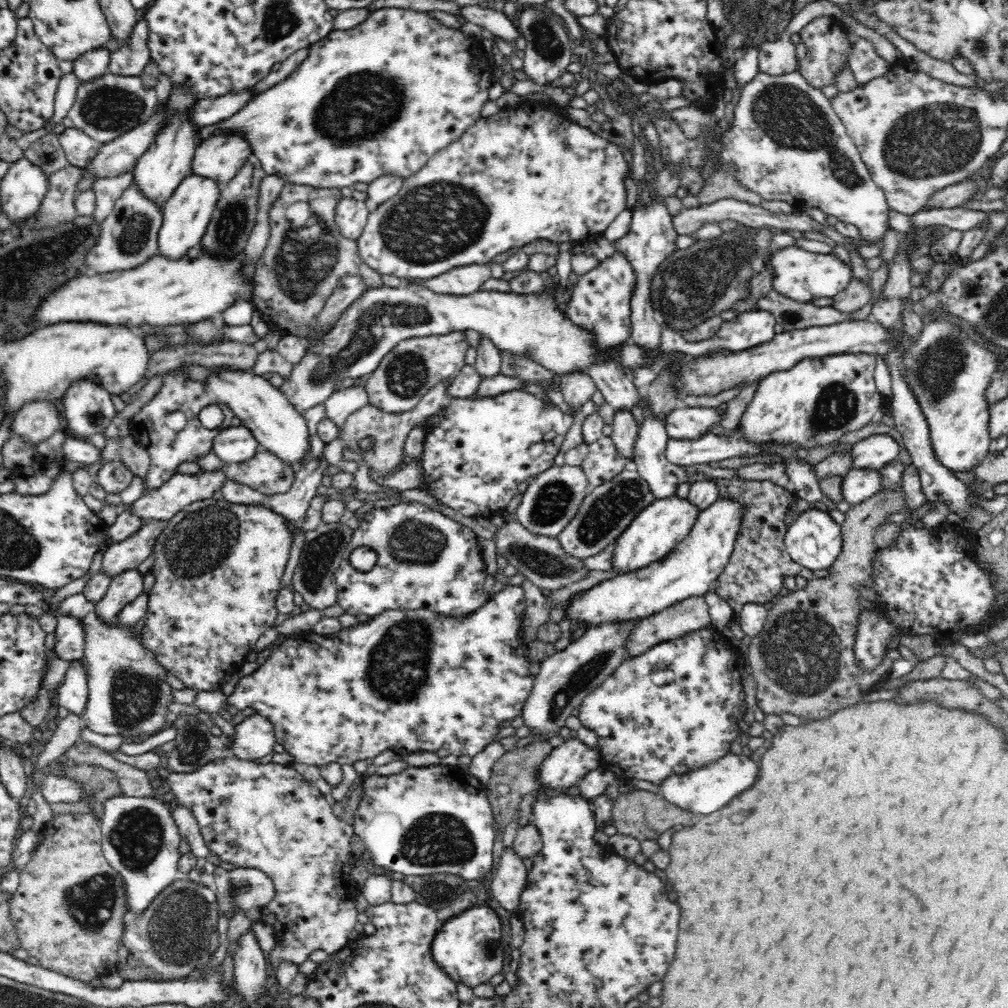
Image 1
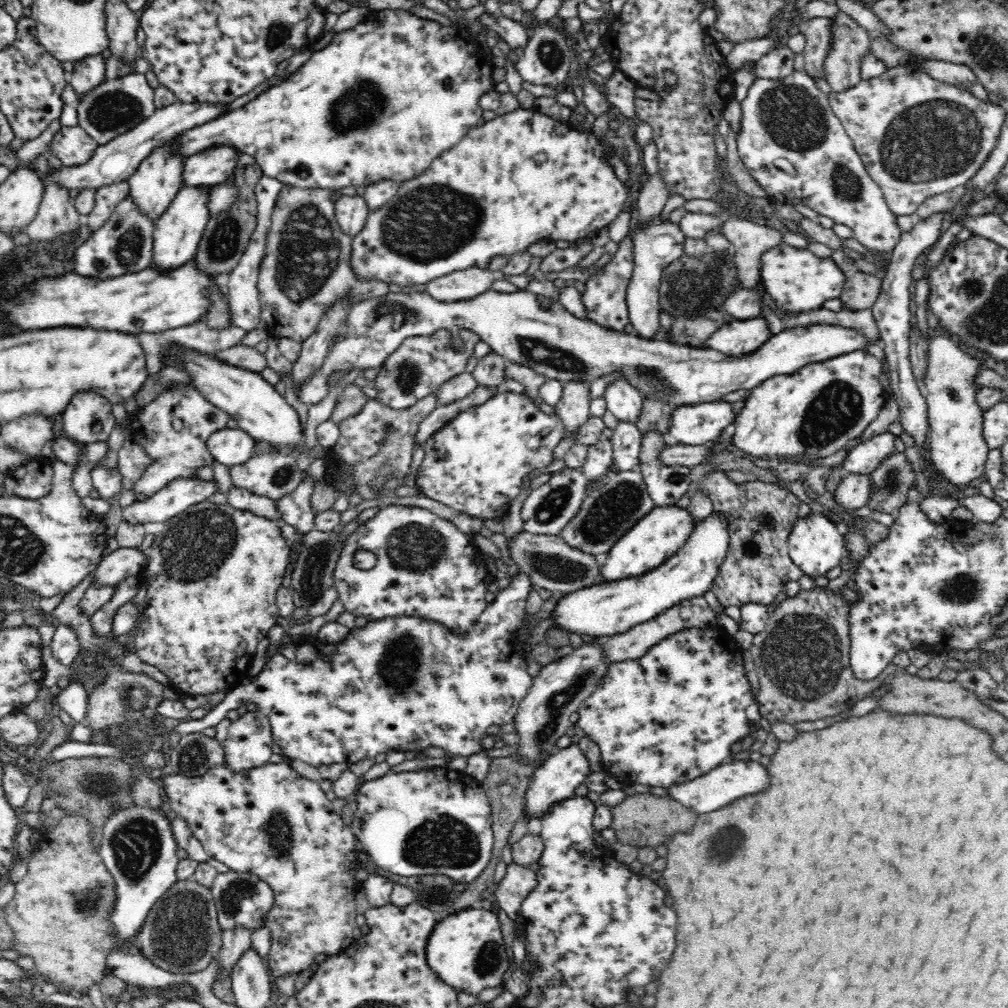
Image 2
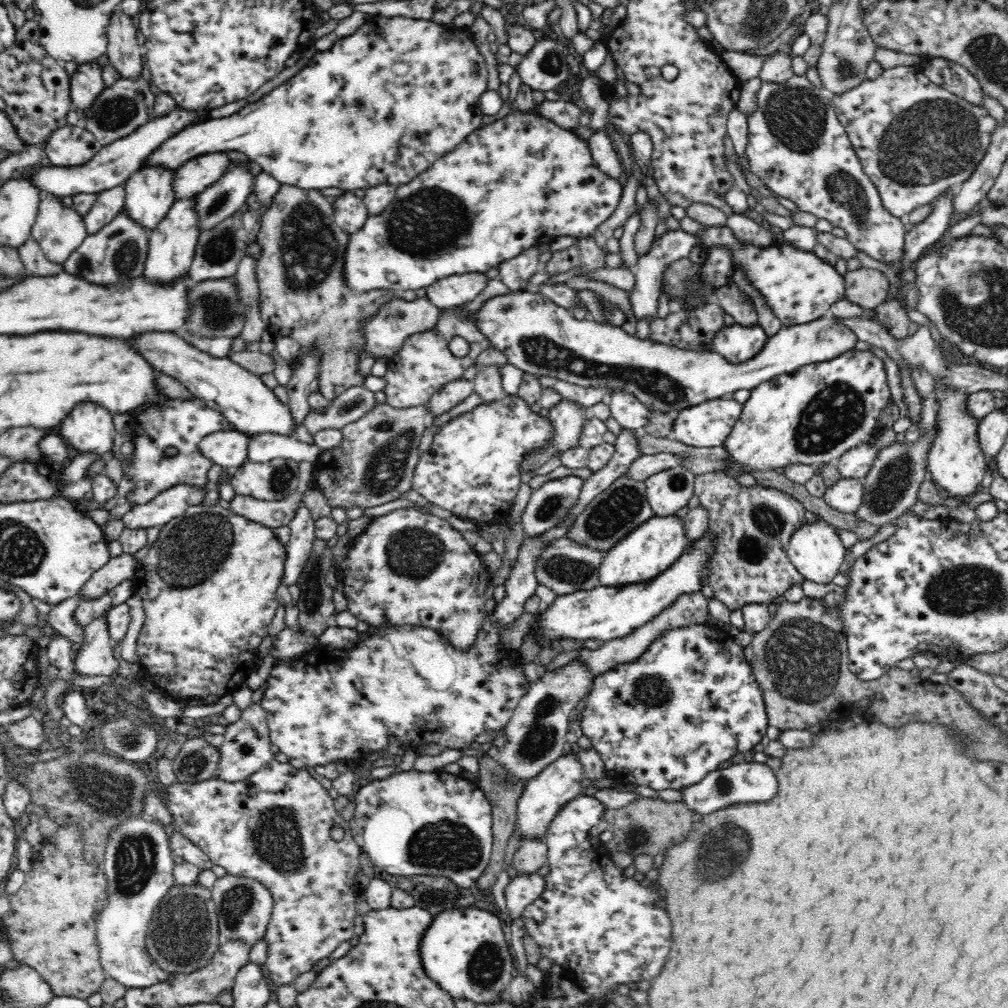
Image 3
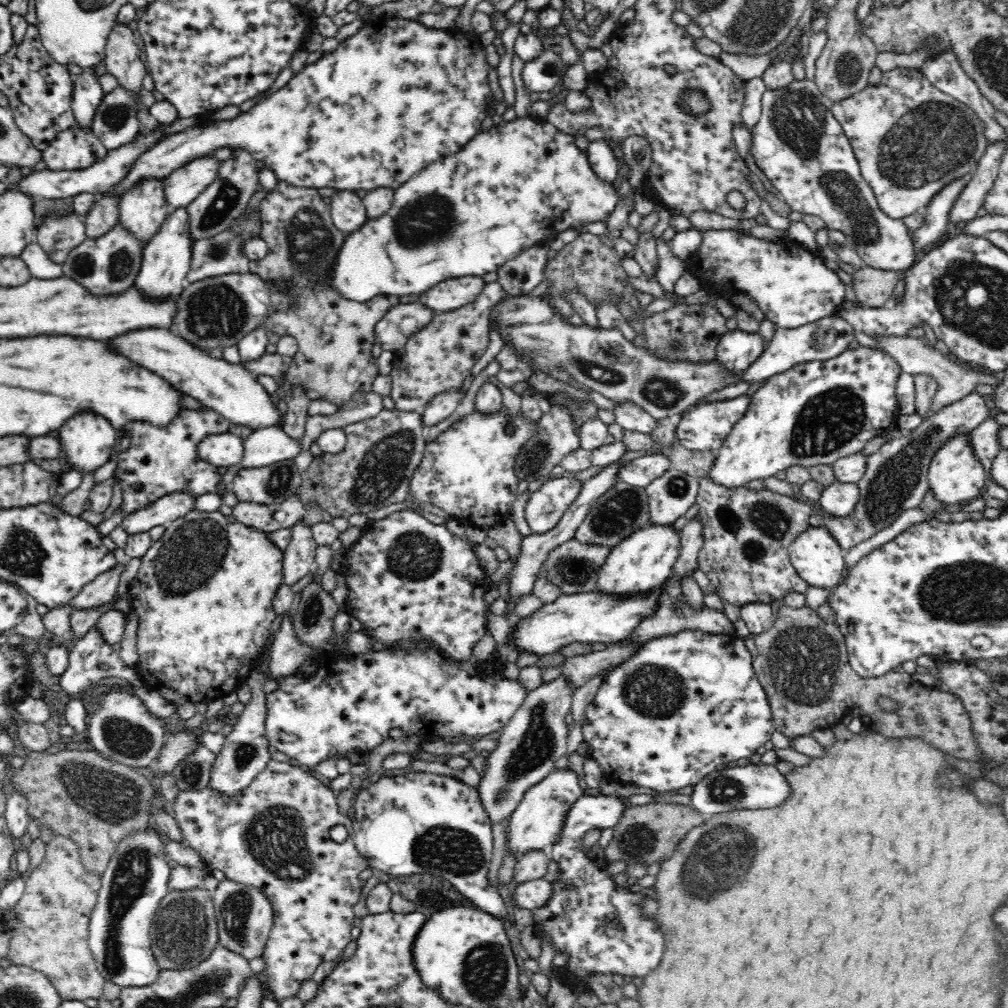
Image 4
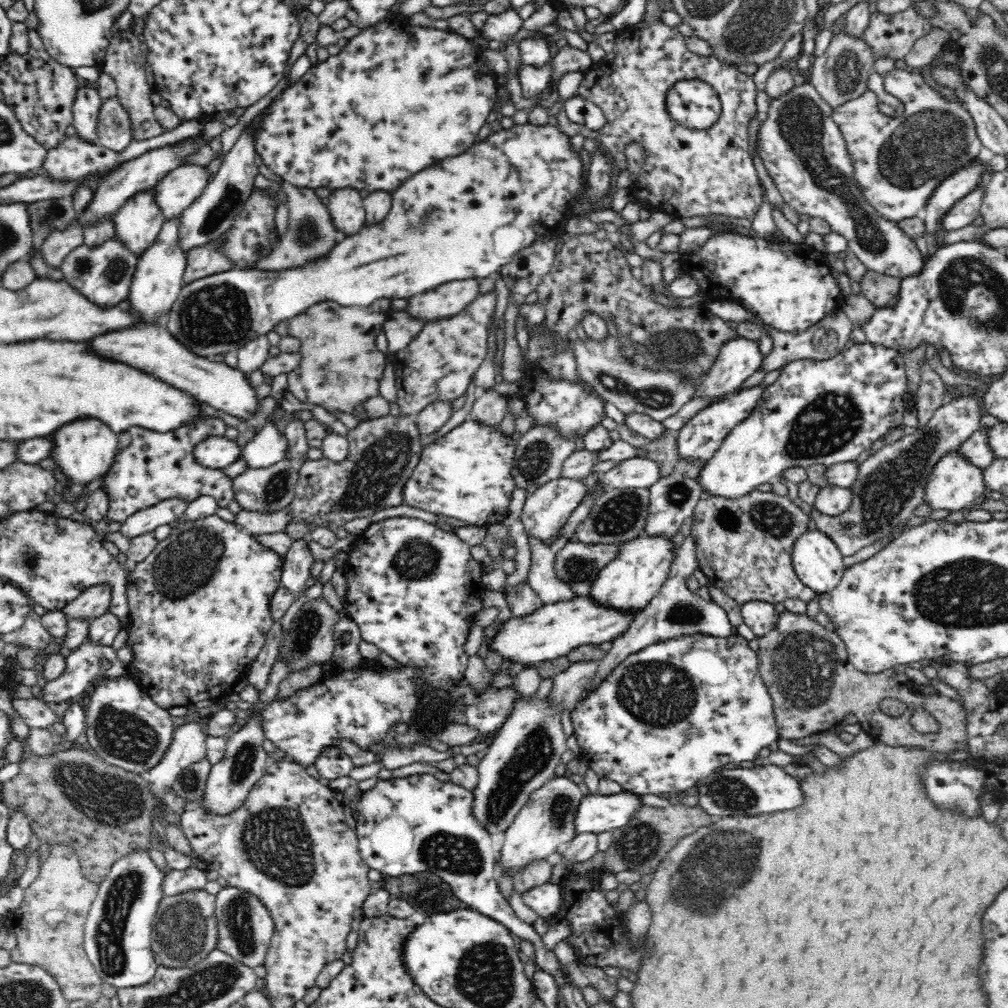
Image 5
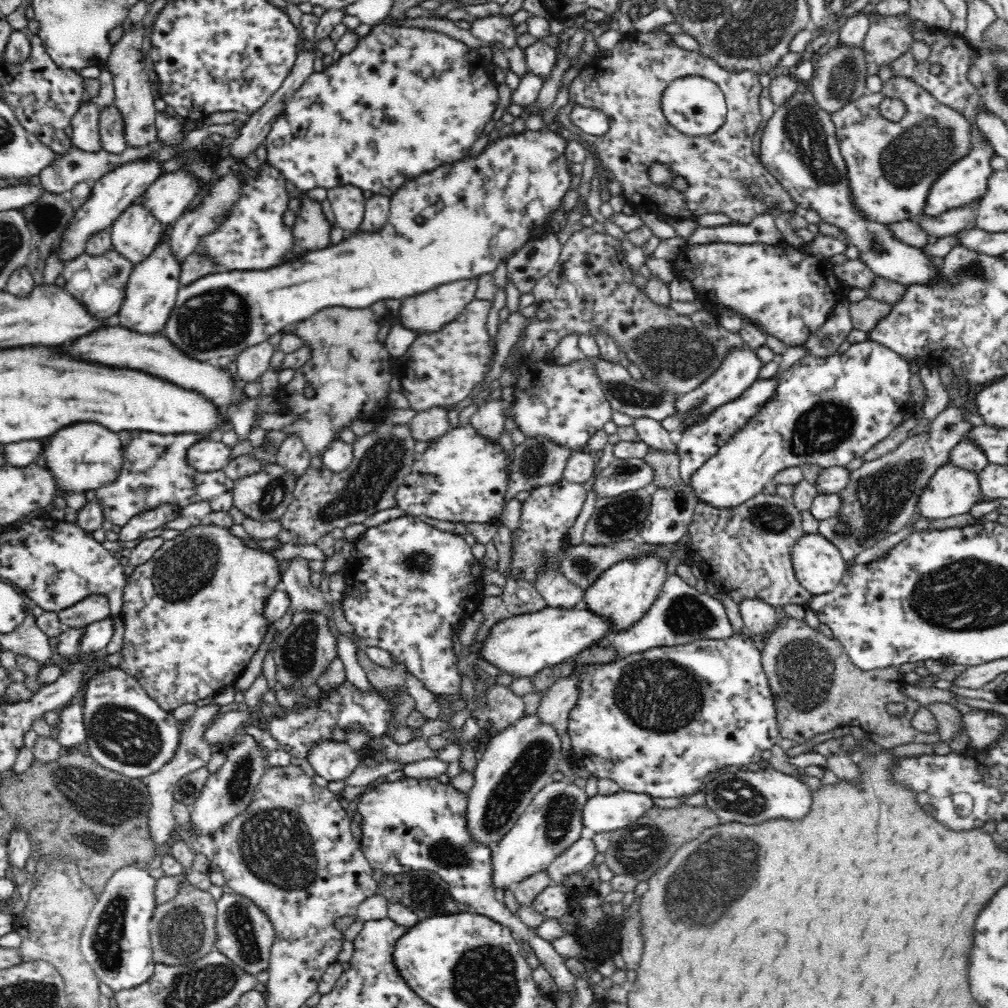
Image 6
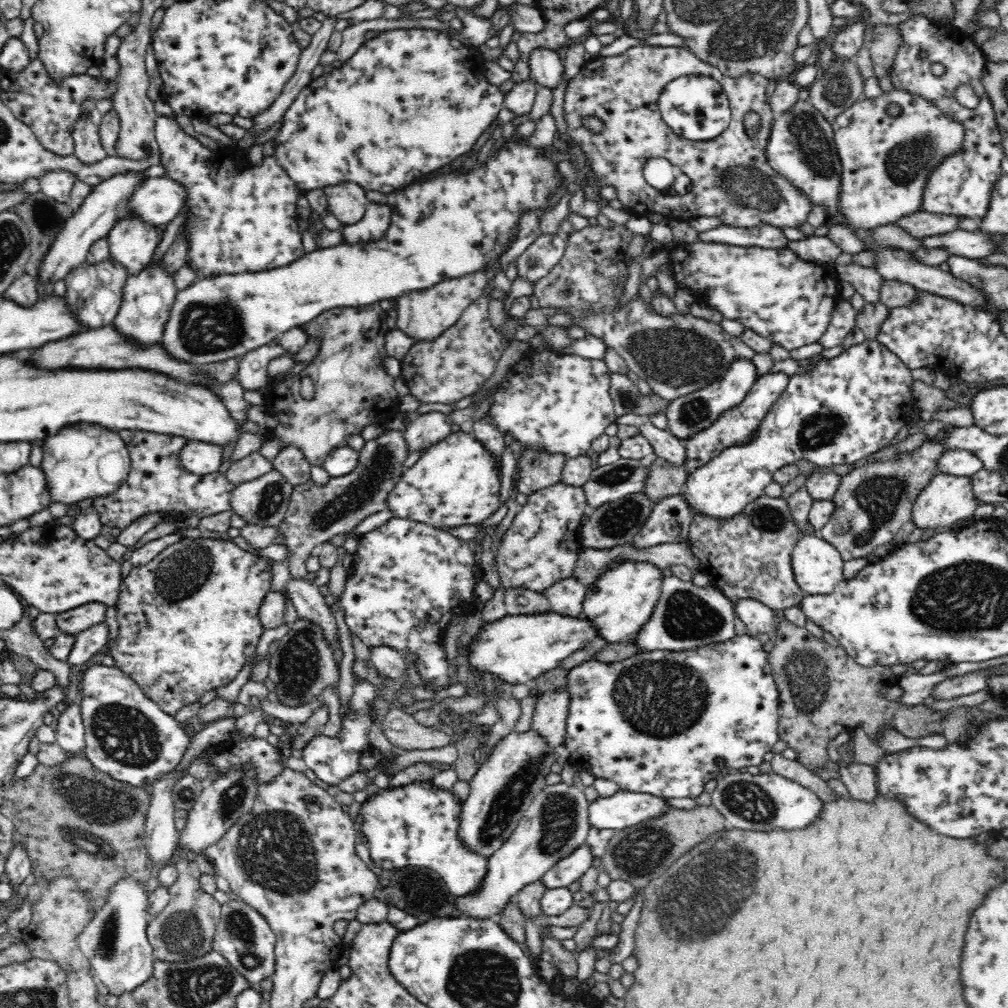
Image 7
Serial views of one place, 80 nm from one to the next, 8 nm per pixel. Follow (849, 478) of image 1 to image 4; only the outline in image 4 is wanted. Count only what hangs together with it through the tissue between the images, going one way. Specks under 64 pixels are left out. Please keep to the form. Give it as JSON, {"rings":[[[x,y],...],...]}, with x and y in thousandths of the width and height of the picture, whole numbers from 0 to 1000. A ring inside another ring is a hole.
{"rings":[[[828,477],[816,484],[815,491],[812,494],[812,502],[823,511],[840,512],[849,502],[853,492],[849,479],[834,480]]]}

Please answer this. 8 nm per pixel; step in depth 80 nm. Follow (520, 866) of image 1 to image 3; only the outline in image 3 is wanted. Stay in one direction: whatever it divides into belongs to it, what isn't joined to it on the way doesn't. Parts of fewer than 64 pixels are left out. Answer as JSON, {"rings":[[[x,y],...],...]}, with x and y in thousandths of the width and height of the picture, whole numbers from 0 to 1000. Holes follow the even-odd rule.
{"rings":[[[534,866],[514,868],[507,873],[501,883],[502,897],[507,911],[516,910],[520,902],[538,889],[541,882],[541,872]]]}

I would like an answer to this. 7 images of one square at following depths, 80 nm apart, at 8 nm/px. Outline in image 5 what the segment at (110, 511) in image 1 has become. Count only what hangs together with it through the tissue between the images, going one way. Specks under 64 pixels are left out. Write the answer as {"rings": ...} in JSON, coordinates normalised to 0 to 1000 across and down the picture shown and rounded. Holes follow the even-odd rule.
{"rings":[[[173,494],[139,505],[120,520],[118,527],[128,536],[145,529],[152,529],[157,522],[177,516],[183,510],[186,499],[184,496]]]}

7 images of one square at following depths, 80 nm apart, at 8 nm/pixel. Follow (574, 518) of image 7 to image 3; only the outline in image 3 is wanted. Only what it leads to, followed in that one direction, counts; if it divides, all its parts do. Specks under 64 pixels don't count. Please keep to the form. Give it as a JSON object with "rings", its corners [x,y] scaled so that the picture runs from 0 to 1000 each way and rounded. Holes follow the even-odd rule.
{"rings":[[[571,472],[546,475],[528,491],[518,512],[519,527],[536,532],[556,520],[575,491],[578,476]]]}

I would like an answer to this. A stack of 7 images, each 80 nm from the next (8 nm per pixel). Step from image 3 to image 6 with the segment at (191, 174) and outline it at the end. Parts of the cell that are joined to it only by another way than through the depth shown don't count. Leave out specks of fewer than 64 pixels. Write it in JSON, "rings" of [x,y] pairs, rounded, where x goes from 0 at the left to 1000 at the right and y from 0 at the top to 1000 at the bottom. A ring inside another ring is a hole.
{"rings":[[[174,170],[157,175],[137,194],[136,200],[146,206],[155,219],[170,224],[183,212],[194,192],[196,178],[185,170]]]}

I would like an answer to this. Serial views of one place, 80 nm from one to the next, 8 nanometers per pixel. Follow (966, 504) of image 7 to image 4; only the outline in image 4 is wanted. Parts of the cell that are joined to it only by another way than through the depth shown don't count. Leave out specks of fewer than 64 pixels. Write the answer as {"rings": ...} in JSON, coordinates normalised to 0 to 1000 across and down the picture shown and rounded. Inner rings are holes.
{"rings":[[[960,432],[944,434],[937,439],[926,452],[920,469],[922,486],[925,487],[927,494],[937,501],[945,500],[948,505],[965,495],[972,494],[974,484],[980,479],[976,461],[966,453],[966,447],[960,439]]]}

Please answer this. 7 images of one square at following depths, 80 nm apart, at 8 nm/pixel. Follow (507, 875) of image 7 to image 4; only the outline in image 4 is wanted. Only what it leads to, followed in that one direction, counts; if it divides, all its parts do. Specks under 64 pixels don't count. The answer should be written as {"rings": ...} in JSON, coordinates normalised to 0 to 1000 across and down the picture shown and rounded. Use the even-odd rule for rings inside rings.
{"rings":[[[568,759],[565,765],[552,764],[546,767],[538,776],[528,779],[523,784],[508,807],[504,817],[502,831],[502,845],[514,853],[524,844],[539,844],[542,839],[552,837],[560,827],[560,815],[563,812],[563,805],[570,796],[579,789],[578,783],[573,777],[573,765],[575,763]]]}

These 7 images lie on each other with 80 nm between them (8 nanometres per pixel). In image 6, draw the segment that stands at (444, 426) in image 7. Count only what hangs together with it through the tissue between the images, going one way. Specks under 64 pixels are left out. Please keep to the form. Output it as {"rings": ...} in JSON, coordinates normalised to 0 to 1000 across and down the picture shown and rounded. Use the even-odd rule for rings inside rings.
{"rings":[[[429,404],[417,408],[407,418],[409,436],[415,438],[429,438],[441,432],[446,426],[443,408],[440,404]]]}

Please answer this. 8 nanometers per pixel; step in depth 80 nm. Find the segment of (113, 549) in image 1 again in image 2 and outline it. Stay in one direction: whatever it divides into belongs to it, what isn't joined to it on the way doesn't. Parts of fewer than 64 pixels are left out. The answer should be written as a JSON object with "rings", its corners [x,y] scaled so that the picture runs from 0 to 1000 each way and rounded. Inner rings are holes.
{"rings":[[[119,543],[117,546],[104,552],[94,563],[91,582],[115,582],[124,573],[135,571],[141,560],[145,558],[143,549],[135,544]]]}

